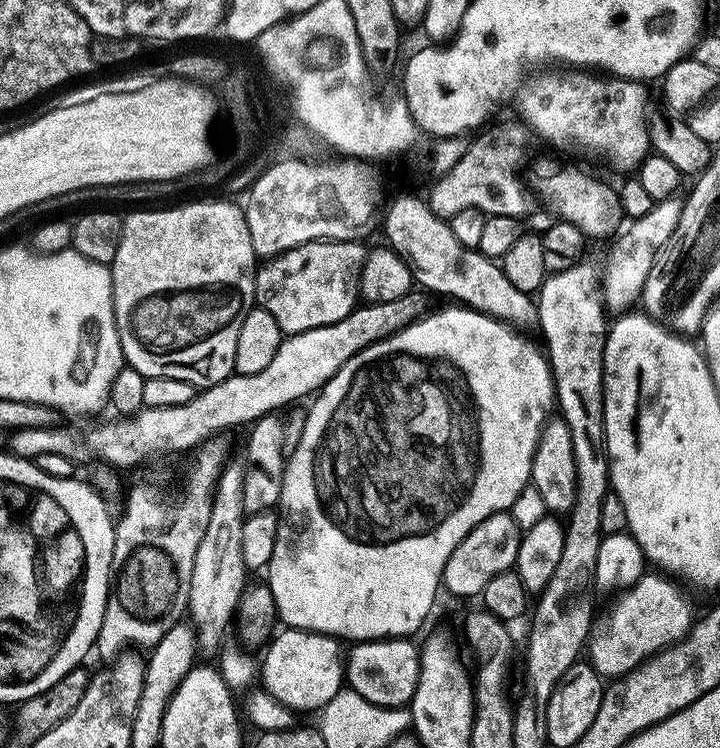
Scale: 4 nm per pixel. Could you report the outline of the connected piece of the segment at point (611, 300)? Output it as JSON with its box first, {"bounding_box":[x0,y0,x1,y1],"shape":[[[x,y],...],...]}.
{"bounding_box":[602,198,681,314],"shape":[[[676,198],[656,202],[645,217],[638,217],[629,223],[628,233],[625,236],[615,237],[616,245],[609,250],[608,261],[604,264],[602,300],[607,307],[609,304],[616,314],[631,309],[628,307],[639,301],[640,291],[646,282],[646,274],[650,274],[650,262],[654,262],[658,246],[662,246],[662,242],[666,242],[666,238],[674,230],[680,217],[680,206],[681,201]]]}

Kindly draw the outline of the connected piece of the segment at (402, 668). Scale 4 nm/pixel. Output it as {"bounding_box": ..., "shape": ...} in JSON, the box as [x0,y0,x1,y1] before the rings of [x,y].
{"bounding_box":[344,638,420,709],"shape":[[[385,638],[353,643],[349,652],[347,649],[344,664],[347,687],[380,708],[403,709],[420,680],[420,656],[412,642],[408,638]]]}

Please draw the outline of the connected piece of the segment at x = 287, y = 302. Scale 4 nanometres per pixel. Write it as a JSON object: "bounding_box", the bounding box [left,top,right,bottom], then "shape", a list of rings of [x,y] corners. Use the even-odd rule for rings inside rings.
{"bounding_box":[255,240,366,334],"shape":[[[311,240],[308,244],[298,244],[295,248],[287,248],[279,255],[265,259],[256,269],[255,303],[271,314],[274,318],[274,322],[278,322],[281,333],[284,334],[295,334],[298,332],[305,332],[306,330],[314,330],[315,328],[321,328],[322,326],[333,324],[342,318],[346,318],[354,307],[354,301],[352,301],[352,292],[354,296],[354,281],[357,279],[358,269],[360,265],[363,264],[366,255],[366,248],[356,243],[357,242],[353,242],[352,240]]]}

